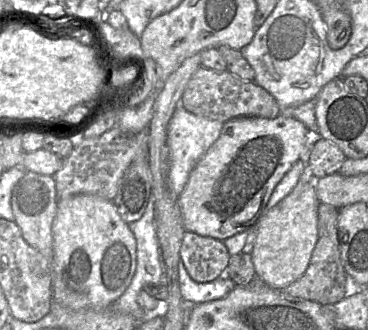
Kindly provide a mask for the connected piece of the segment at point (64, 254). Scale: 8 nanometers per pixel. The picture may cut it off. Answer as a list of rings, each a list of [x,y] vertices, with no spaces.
[[[79,194],[57,202],[52,225],[52,301],[71,309],[110,307],[136,271],[136,239],[112,200]]]

